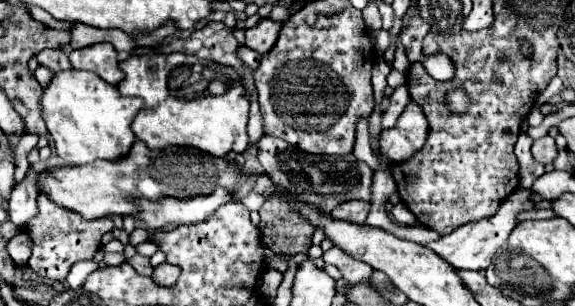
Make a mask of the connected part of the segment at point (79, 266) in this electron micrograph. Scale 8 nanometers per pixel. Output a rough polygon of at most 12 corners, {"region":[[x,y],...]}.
{"region":[[79,261],[65,280],[67,287],[81,287],[99,265]]}

